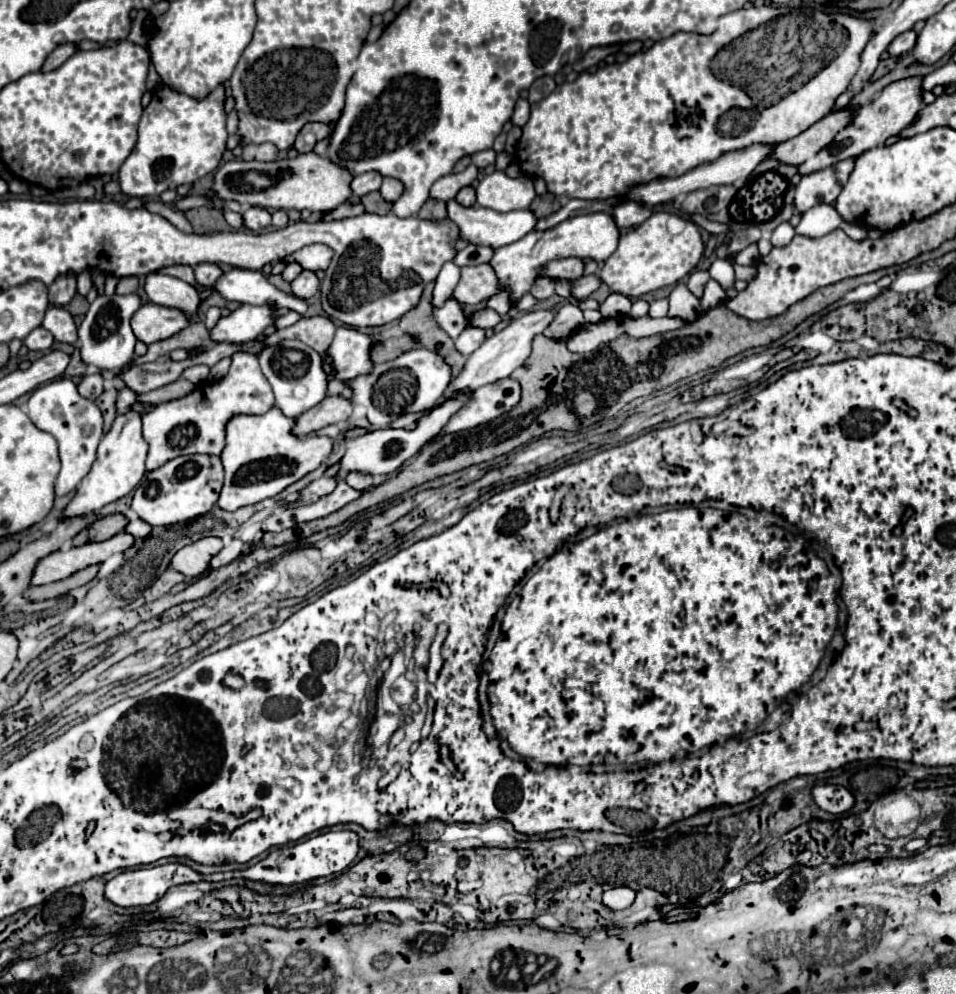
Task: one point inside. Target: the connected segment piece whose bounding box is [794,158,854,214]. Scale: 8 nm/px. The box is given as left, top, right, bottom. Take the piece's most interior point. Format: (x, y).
(823, 187)

